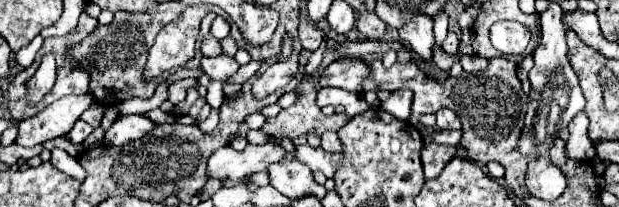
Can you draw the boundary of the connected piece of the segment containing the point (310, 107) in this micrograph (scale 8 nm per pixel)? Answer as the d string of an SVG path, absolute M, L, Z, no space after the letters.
M323 18L323 20L317 24L317 28L323 32L323 42L321 42L321 46L311 54L311 58L309 58L309 62L307 62L307 66L305 66L303 78L301 78L299 86L295 88L295 90L297 90L297 102L295 102L293 106L289 106L289 108L281 110L275 118L267 120L267 122L263 124L263 128L261 128L265 134L269 134L271 138L275 138L275 140L273 140L275 146L281 146L281 140L283 140L283 138L291 138L291 140L293 140L297 134L317 134L317 136L321 136L325 130L333 130L333 132L337 132L337 130L349 120L347 114L323 116L321 108L319 108L317 102L315 102L315 98L317 98L317 88L315 88L315 84L313 84L313 82L315 82L313 72L319 72L321 62L323 62L323 54L325 54L325 50L327 50L327 36L329 36L329 32L331 32L327 18Z

